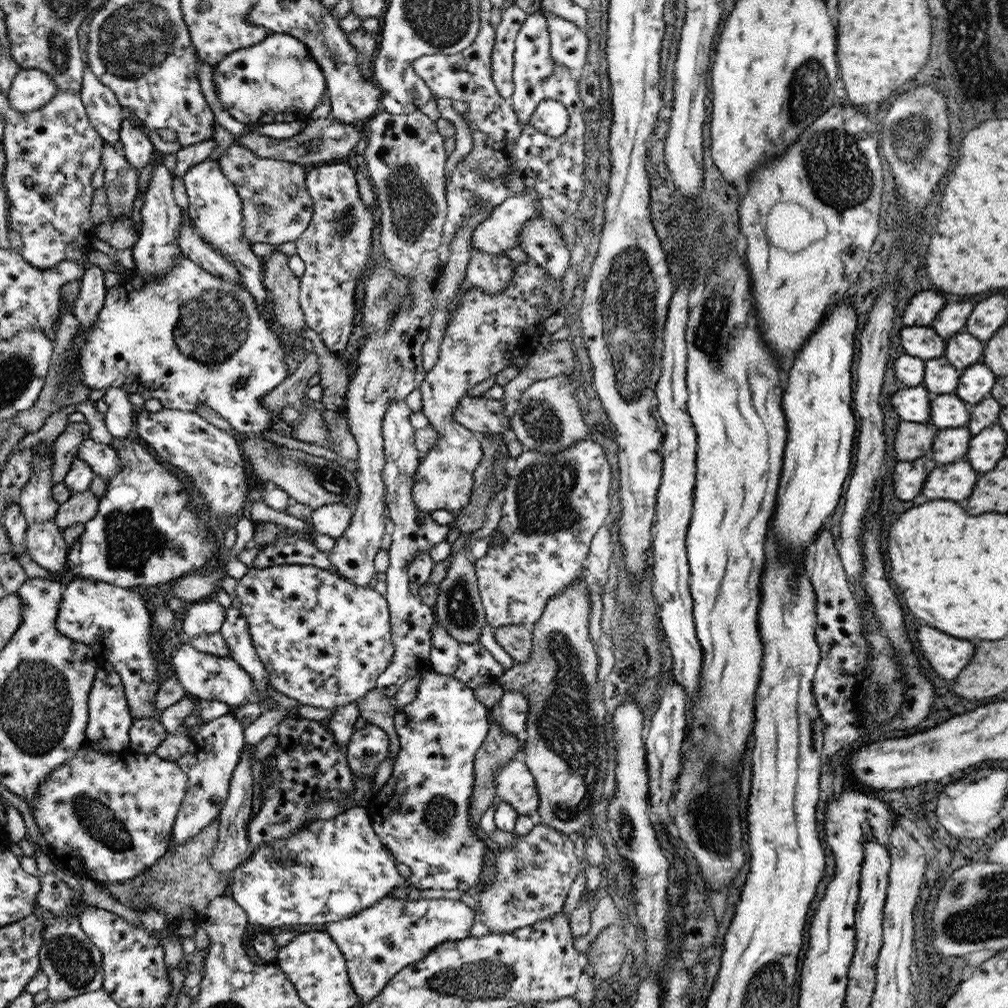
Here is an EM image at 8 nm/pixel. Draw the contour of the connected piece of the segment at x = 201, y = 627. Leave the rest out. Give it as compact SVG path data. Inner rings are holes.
M212 597L194 603L186 615L180 617L179 624L189 638L214 634L221 630L225 612L226 608Z

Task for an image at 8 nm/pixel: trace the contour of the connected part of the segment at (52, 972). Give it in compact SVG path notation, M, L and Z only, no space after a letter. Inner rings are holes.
M37 900L33 914L45 920L45 930L42 934L42 944L40 952L41 969L48 977L48 996L49 1000L64 1001L76 998L78 995L94 992L102 989L102 980L105 980L105 972L102 972L102 953L101 950L93 944L86 932L81 928L81 922L78 917L57 917L50 909L42 908Z

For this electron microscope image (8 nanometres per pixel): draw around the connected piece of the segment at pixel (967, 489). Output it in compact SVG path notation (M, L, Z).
M964 459L934 468L922 488L922 494L930 500L966 500L976 484L976 471Z

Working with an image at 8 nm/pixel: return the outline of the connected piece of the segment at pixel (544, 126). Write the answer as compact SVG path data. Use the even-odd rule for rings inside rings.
M556 99L541 100L530 118L531 126L550 138L562 137L568 128L568 121L568 109Z

